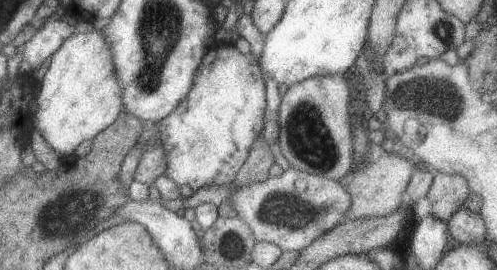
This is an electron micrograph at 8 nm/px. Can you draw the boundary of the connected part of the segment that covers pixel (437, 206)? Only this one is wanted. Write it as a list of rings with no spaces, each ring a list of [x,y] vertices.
[[[438,172],[433,177],[427,197],[432,204],[430,214],[448,221],[472,193],[468,180],[462,174]]]

